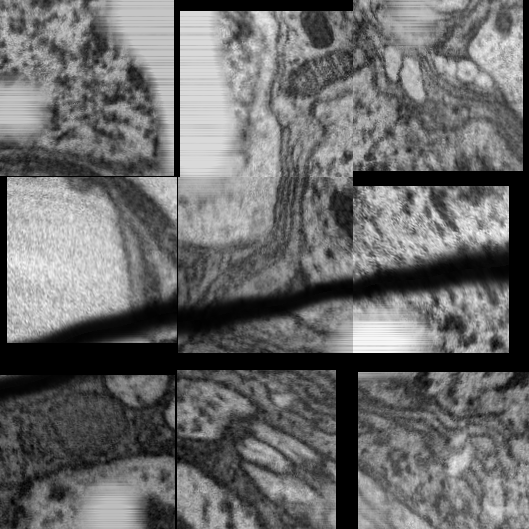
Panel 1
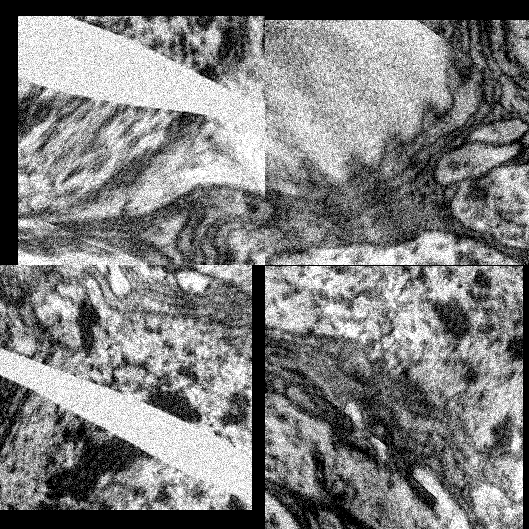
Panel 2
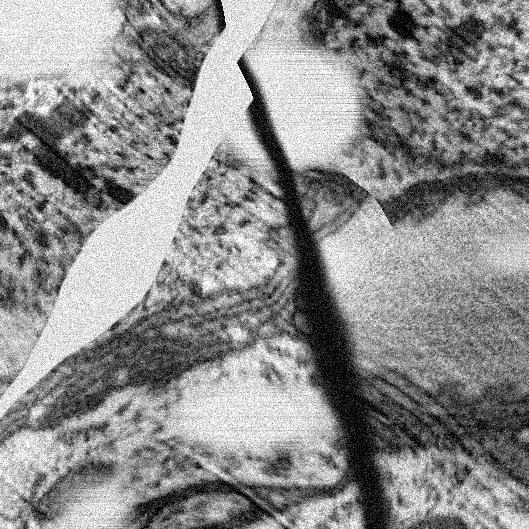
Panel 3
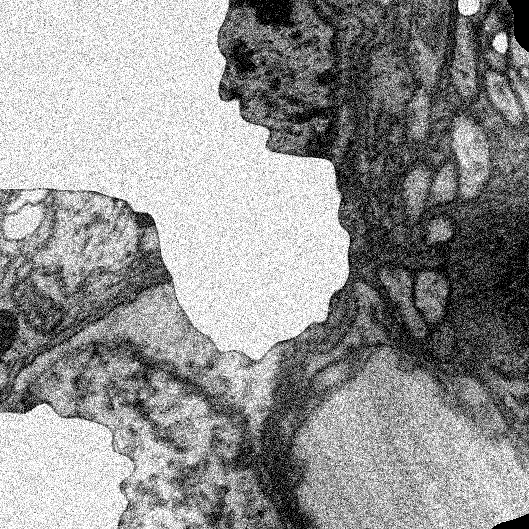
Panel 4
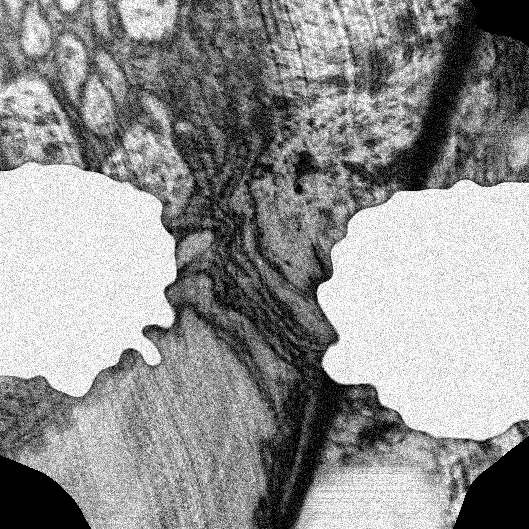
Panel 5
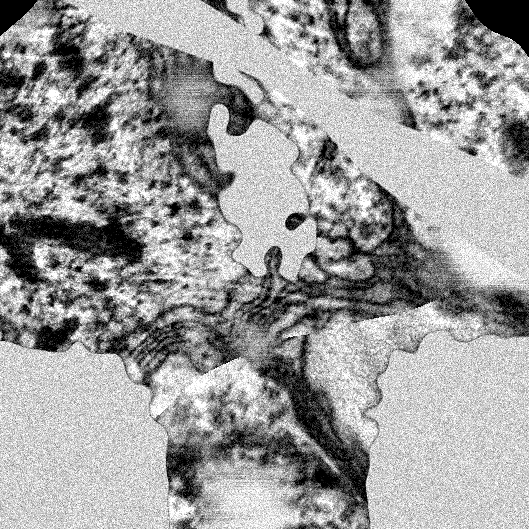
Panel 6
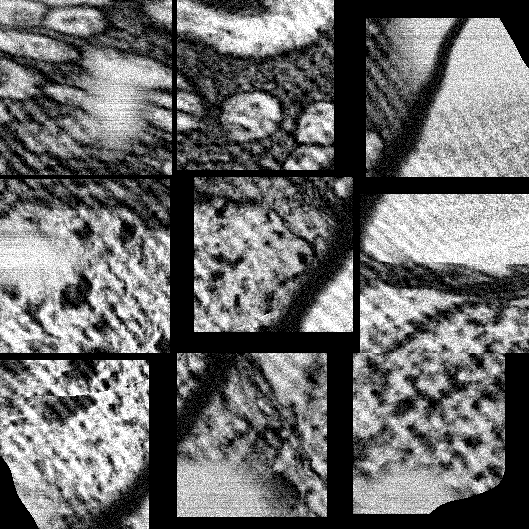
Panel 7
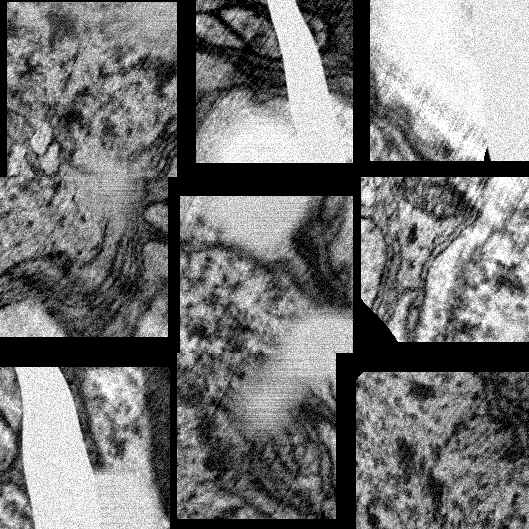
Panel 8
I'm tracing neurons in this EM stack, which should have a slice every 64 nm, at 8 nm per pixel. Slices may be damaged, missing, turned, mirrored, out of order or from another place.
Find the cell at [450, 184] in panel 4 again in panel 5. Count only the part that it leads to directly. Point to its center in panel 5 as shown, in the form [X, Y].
[99, 112]

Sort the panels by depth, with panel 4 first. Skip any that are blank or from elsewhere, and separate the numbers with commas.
4, 7, 1, 8, 5, 2, 6, 3

